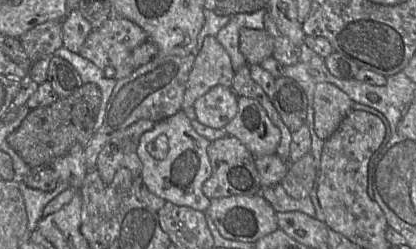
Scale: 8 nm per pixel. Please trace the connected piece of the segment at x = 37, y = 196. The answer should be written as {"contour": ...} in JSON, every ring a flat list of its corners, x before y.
{"contour":[[58,180,57,186,50,192,33,189,25,185,24,182,18,182,18,188,22,193,25,210,28,220,28,229,30,232,37,230,39,220,43,217,43,209,62,191,68,189,68,183]]}

